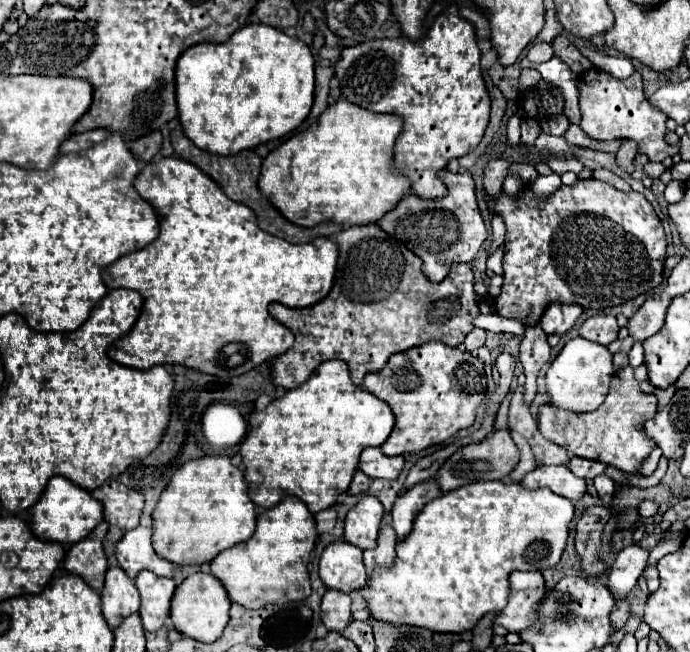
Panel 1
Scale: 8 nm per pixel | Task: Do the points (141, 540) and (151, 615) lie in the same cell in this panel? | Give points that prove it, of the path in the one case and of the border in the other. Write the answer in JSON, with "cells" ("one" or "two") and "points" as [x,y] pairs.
{"cells":"two","points":[[135,580],[135,578],[143,570],[148,570],[152,573],[155,573],[156,575],[176,580]]}

